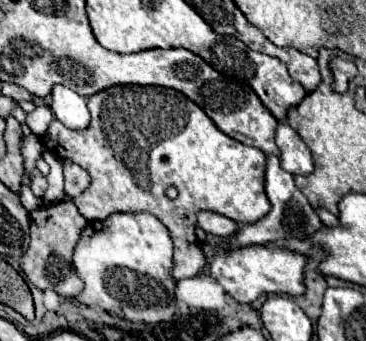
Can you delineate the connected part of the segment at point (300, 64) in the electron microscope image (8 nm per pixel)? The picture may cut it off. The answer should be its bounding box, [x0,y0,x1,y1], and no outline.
[252,38,320,92]

